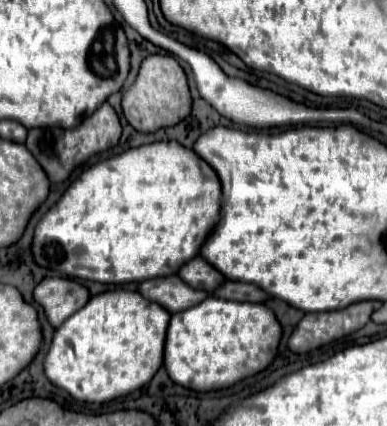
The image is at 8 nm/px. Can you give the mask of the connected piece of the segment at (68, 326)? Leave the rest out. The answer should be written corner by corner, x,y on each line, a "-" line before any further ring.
110,290
110,292
102,292
102,294
96,294
88,300
86,306
82,306
78,312
74,312
70,318
66,318
62,322
62,326
54,332
52,336
52,342
50,342
50,348
44,356
44,376
58,388
62,388
64,392
68,392
72,398
76,400
82,400
82,402
110,402
114,398
120,398
136,388
142,388
144,384
150,382
150,378
156,374
156,370
162,366
162,352
164,352
164,338
166,338
166,328
168,328
168,320
170,320
170,312
168,310
162,310
162,306
154,304
154,302
146,302
140,294
136,292
130,292
130,290

